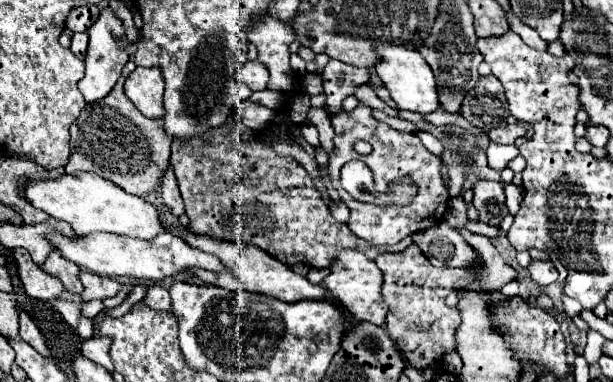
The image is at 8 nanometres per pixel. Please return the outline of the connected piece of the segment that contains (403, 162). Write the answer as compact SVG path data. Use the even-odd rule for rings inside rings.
M359 104L350 112L342 110L336 116L332 116L332 128L334 128L334 150L330 152L328 158L328 176L334 188L338 190L340 200L350 208L350 218L346 224L352 230L352 234L374 246L384 246L384 244L392 246L404 240L406 236L412 236L416 232L426 230L428 226L438 224L444 218L448 210L448 192L444 190L440 176L440 158L428 152L416 134L402 134L390 128L386 122L374 120L372 109L364 104ZM358 140L368 142L372 146L372 152L366 156L358 154L354 150L354 144ZM350 160L362 160L372 170L378 192L386 192L392 186L392 182L400 180L402 176L410 176L418 184L418 194L414 196L410 206L380 208L376 204L358 202L340 186L340 168Z

